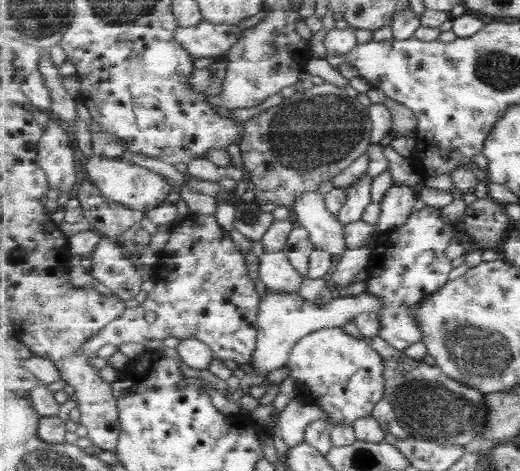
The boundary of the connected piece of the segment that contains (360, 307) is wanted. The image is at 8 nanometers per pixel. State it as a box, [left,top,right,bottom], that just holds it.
[249,289,384,378]

